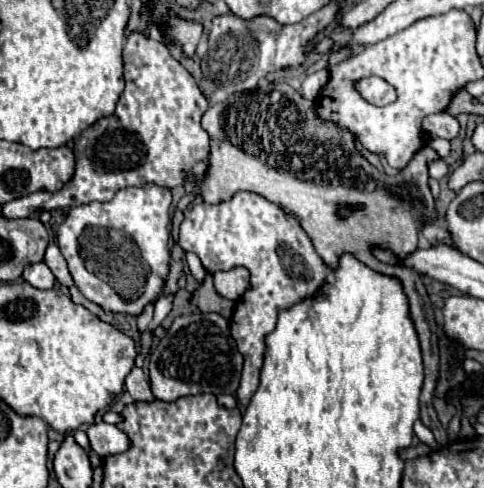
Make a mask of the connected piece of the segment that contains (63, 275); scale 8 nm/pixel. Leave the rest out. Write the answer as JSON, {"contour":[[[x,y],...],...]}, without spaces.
{"contour":[[[51,243],[51,245],[47,247],[43,261],[45,261],[45,265],[53,271],[55,279],[57,279],[59,283],[63,283],[65,287],[73,285],[73,279],[71,279],[71,275],[69,275],[69,271],[67,271],[67,263],[65,263],[65,259],[63,259],[63,255],[61,255],[61,251],[59,251],[59,247],[57,247],[55,243]]]}

